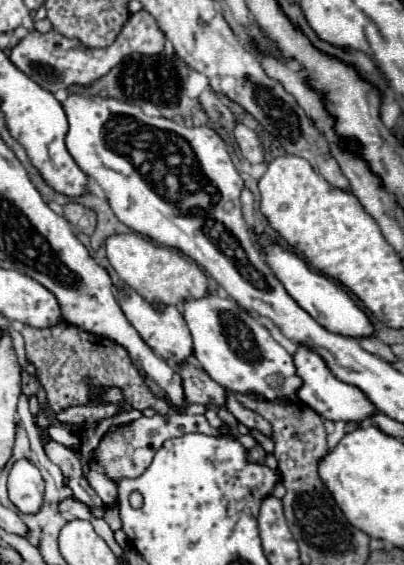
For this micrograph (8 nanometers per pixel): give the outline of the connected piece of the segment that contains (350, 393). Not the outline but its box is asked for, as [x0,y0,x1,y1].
[292,345,376,421]

